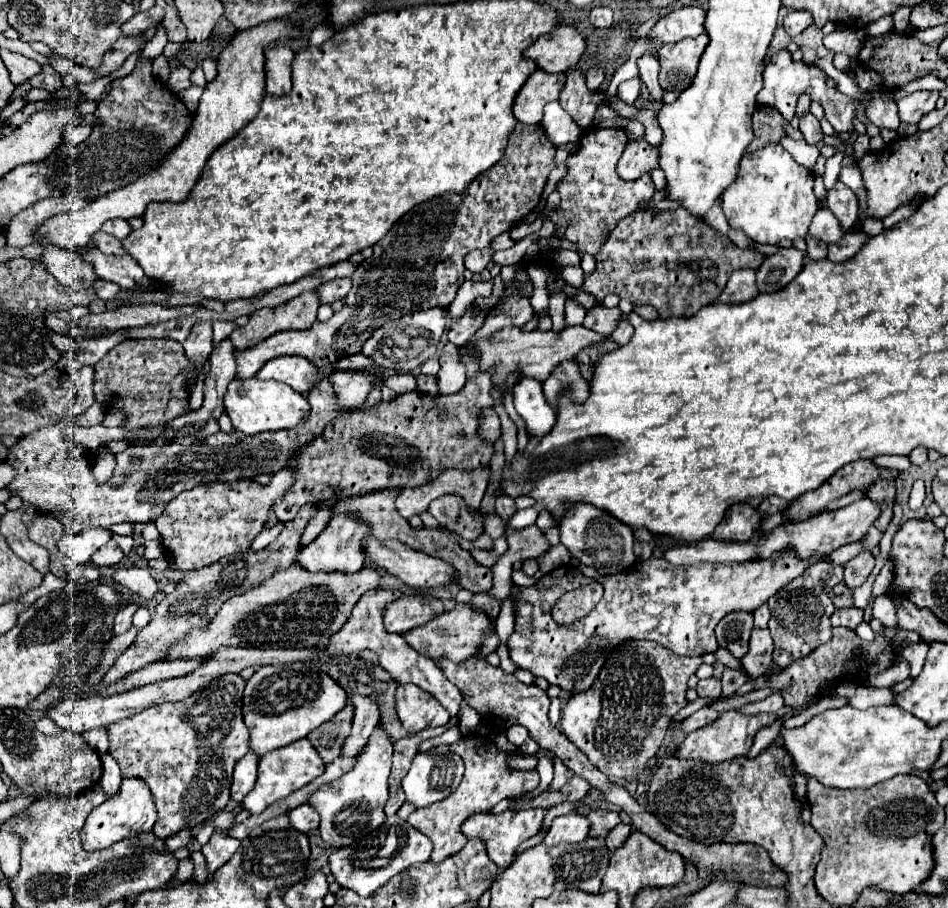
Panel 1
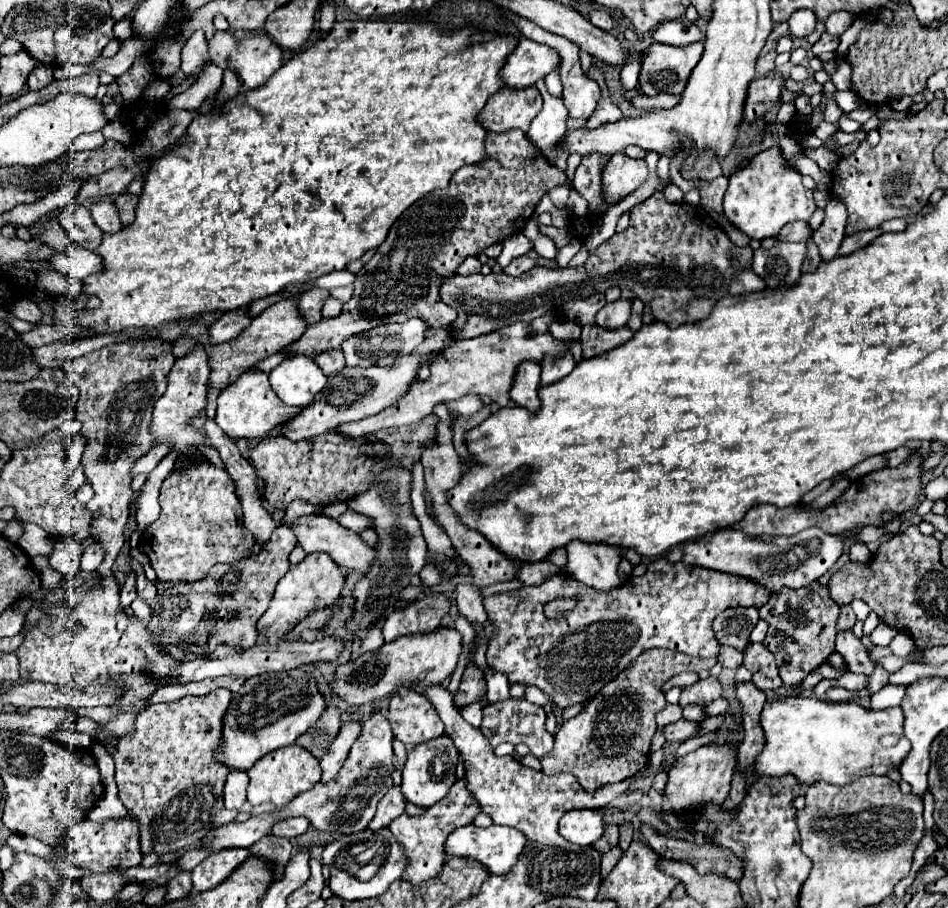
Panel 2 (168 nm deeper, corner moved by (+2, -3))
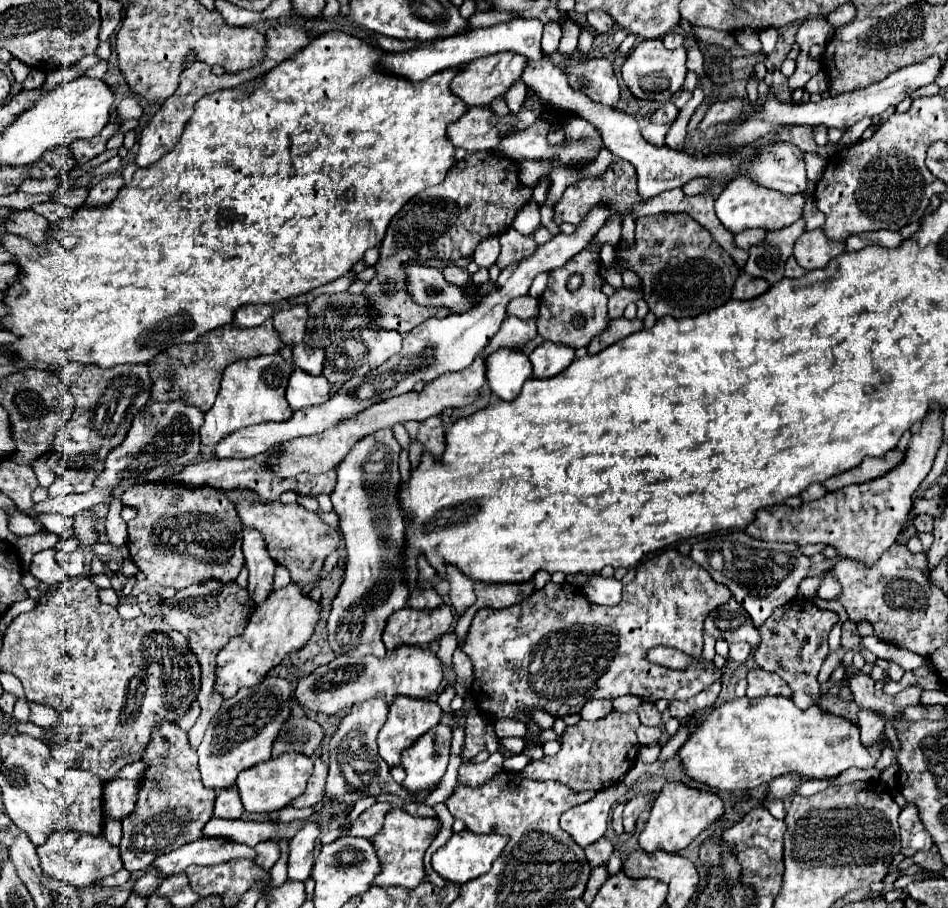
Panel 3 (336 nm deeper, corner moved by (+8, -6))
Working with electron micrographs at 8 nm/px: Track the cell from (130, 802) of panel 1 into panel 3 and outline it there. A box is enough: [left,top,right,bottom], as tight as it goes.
[37,830,123,888]

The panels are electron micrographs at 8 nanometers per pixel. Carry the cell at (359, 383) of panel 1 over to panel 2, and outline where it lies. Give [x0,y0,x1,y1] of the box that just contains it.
[279,325,455,441]

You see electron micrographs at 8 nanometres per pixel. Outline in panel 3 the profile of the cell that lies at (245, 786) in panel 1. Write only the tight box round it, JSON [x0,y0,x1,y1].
[215,788,243,818]

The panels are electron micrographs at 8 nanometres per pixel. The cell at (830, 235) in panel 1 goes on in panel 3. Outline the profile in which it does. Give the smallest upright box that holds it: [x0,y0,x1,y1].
[735,228,769,250]

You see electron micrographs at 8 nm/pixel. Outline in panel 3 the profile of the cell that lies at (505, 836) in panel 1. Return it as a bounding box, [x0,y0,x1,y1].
[433,830,509,884]

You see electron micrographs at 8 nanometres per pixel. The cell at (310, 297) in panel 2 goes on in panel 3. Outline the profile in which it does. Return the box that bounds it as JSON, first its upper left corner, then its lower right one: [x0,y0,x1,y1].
[273,304,309,344]

